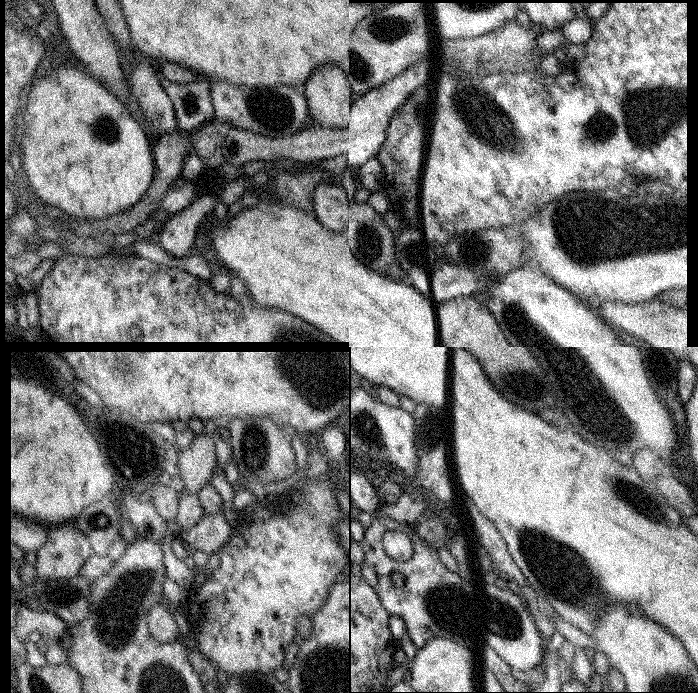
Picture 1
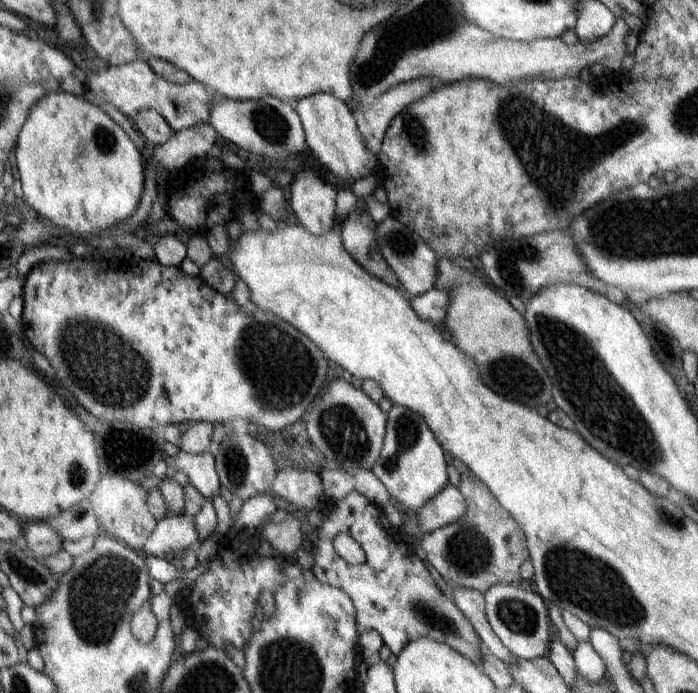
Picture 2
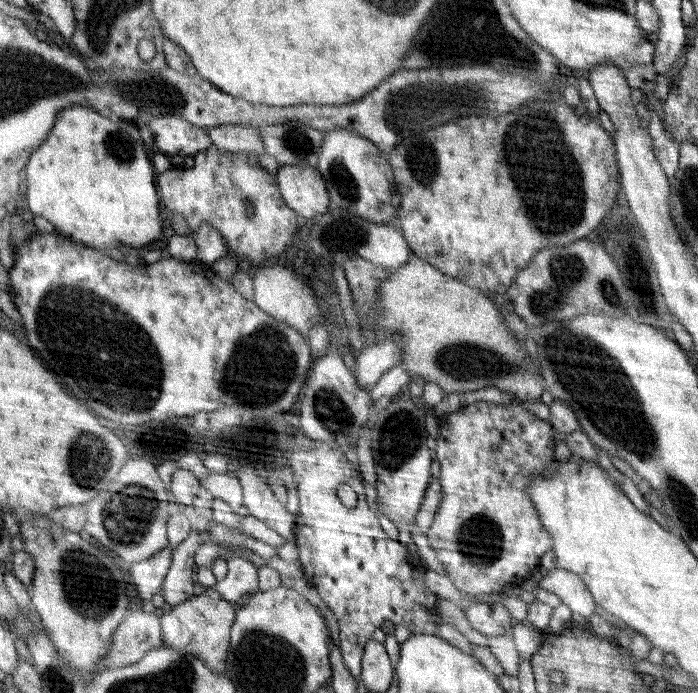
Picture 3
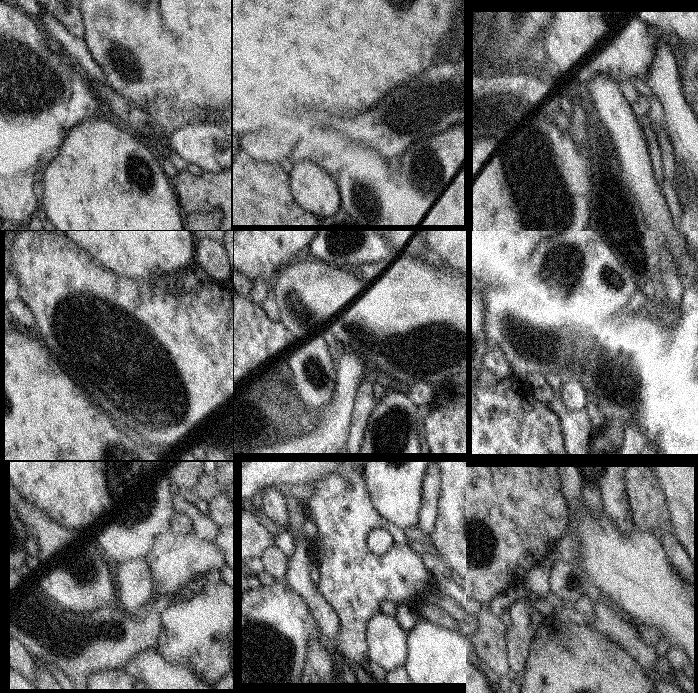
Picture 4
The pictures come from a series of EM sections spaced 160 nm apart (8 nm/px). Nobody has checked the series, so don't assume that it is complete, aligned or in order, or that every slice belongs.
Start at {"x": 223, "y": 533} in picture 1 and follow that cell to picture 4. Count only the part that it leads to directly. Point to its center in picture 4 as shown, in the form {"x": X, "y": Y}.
{"x": 135, "y": 587}

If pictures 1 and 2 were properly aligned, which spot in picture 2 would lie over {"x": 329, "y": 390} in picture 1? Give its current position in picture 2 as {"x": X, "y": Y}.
{"x": 308, "y": 385}

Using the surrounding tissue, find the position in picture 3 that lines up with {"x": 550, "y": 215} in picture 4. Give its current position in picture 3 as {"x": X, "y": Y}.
{"x": 556, "y": 215}

